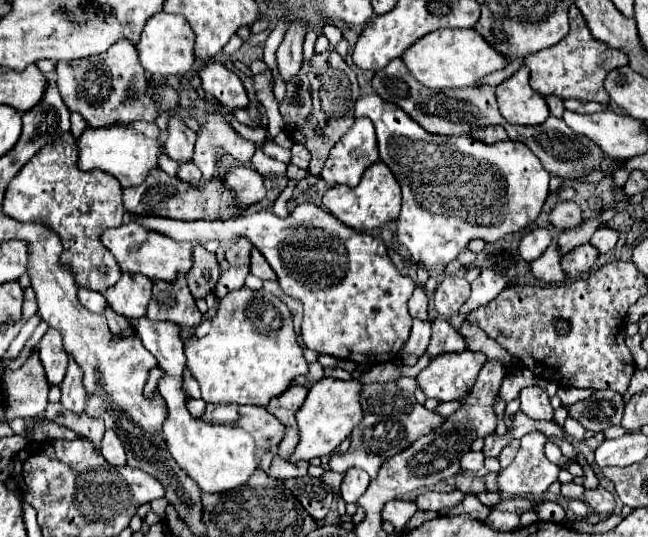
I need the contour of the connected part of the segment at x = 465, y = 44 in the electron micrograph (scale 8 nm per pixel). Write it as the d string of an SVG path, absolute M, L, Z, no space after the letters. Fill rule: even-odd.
M444 28L426 34L420 42L410 46L402 60L406 62L410 74L422 82L428 88L466 88L466 86L476 86L486 74L494 70L502 70L508 60L498 54L490 44L474 30L462 30L462 28Z

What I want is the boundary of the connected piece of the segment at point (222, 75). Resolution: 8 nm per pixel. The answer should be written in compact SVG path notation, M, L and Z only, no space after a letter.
M208 62L198 76L202 78L202 88L208 96L216 98L220 104L224 104L226 108L234 110L234 108L248 108L250 100L248 94L242 86L242 80L228 70L224 64L218 62Z

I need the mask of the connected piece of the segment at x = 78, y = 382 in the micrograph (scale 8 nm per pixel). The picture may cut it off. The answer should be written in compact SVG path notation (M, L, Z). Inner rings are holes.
M68 358L68 372L60 384L60 390L62 390L60 402L64 404L64 408L82 414L86 404L86 390L82 386L82 370L72 358Z

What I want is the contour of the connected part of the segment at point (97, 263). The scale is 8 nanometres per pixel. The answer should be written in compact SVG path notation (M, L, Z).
M66 132L62 134L62 138L58 138L58 142L52 142L50 146L44 146L18 174L16 178L10 182L10 186L6 188L6 196L4 196L4 204L2 210L6 216L14 218L14 220L42 220L42 224L46 228L50 228L52 232L56 232L62 240L62 254L60 254L60 264L70 268L74 280L78 286L88 288L88 290L96 290L96 292L106 292L110 286L114 286L120 280L120 268L114 260L114 256L102 246L100 242L100 234L110 228L110 226L120 226L124 222L124 206L122 206L122 188L118 182L114 182L114 178L110 178L108 174L100 172L100 170L92 170L92 172L82 172L76 164L78 160L78 146L76 146L76 138Z

